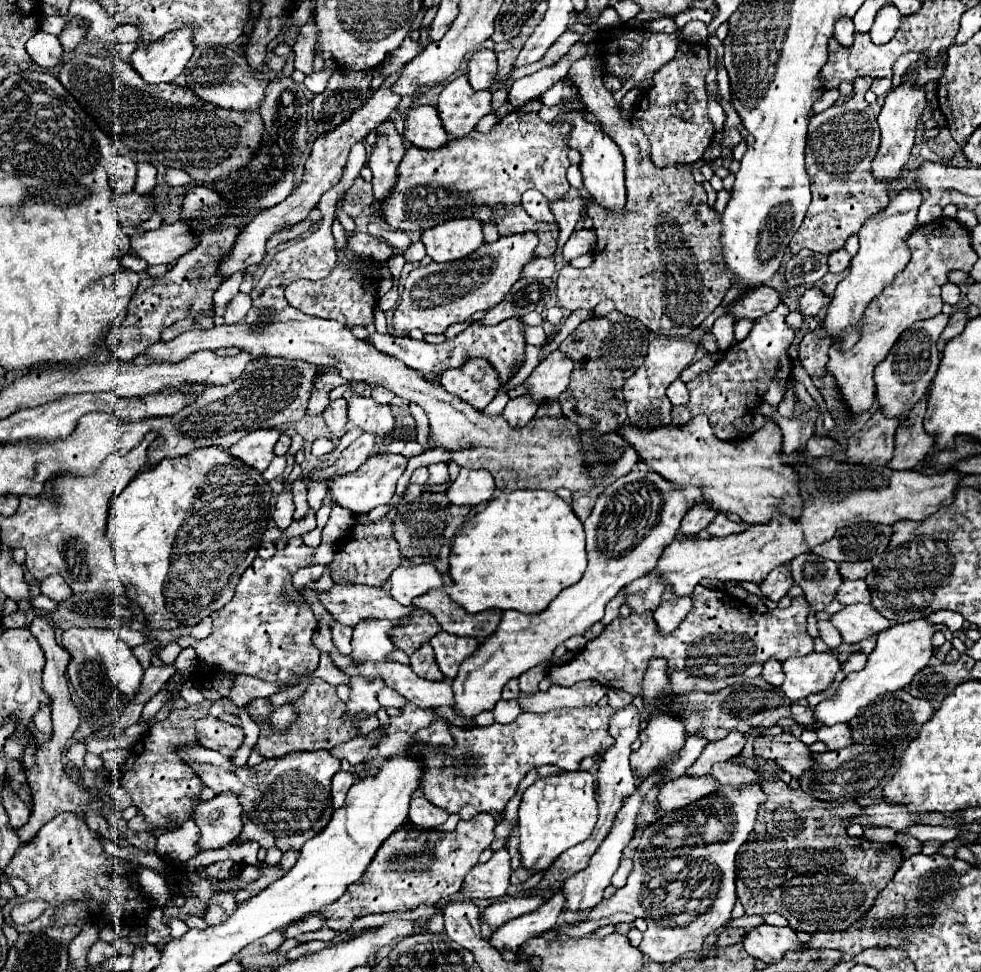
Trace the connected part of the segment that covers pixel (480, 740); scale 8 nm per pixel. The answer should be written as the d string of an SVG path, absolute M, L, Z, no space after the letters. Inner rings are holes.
M406 703L400 707L400 715L390 717L394 725L386 727L384 735L378 739L378 755L388 759L392 755L414 751L422 753L422 779L420 789L424 797L444 807L450 813L458 813L462 819L472 819L478 813L500 815L506 803L516 793L520 779L534 767L550 763L560 769L580 769L580 761L584 757L598 757L608 747L612 747L612 737L606 727L608 715L614 711L610 707L590 705L576 709L558 709L548 713L520 713L516 721L508 725L492 723L488 727L454 727L450 725L450 735L454 737L452 747L436 749L428 743L416 741L416 731L422 727L430 727L436 717L434 709L420 709L414 703Z

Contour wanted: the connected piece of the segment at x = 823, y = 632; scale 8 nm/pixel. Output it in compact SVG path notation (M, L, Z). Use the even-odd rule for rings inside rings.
M818 621L818 633L820 633L820 637L824 639L824 643L826 643L830 649L834 649L834 647L838 647L838 645L842 643L840 633L838 633L836 627L832 627L828 621Z

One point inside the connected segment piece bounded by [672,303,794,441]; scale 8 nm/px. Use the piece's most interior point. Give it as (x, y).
(734, 387)

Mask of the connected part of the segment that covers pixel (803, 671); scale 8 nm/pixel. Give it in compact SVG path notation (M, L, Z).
M832 651L808 653L792 657L782 663L786 679L782 691L824 691L834 681L834 673L840 669L838 655Z

